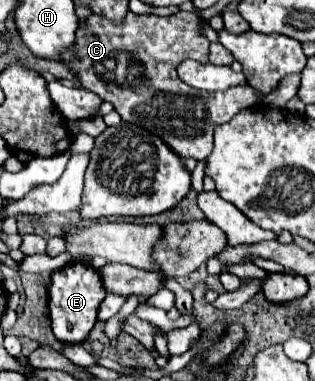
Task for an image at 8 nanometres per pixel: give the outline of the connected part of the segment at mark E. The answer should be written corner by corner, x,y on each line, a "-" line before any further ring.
70,261
60,271
52,273
48,289
48,307
54,335
68,345
82,343
96,323
98,307
104,301
104,297
106,289
102,285
102,275
86,261

